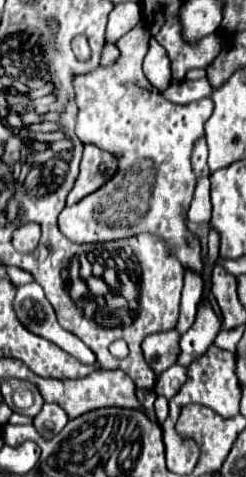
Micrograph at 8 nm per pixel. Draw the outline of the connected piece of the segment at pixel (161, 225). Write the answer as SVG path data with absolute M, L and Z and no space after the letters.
M142 23L136 25L116 41L120 57L110 67L98 67L98 71L74 79L80 109L76 135L82 143L94 143L118 155L118 173L96 193L72 207L64 207L58 223L60 231L74 243L104 243L138 233L160 235L172 245L172 251L184 267L200 273L200 243L186 229L182 213L188 211L196 187L196 175L190 165L192 145L202 137L214 103L212 99L200 99L188 105L166 101L142 73L142 57L148 51L148 41L148 27Z

